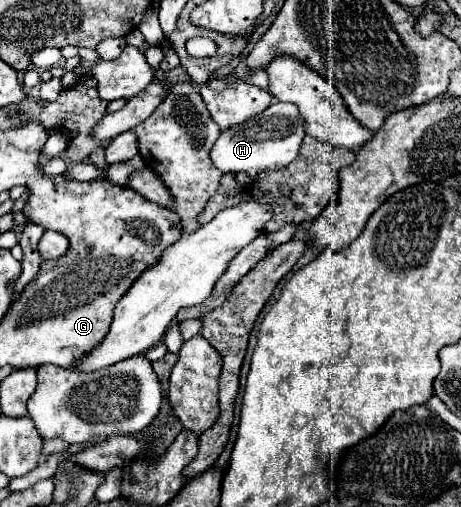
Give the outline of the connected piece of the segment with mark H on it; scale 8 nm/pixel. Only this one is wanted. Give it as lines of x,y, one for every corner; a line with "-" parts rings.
276,101
266,111
262,111
262,115
250,119
250,123
242,123
242,127
222,131
210,155
214,159
214,165
224,173
244,171
248,175
256,175
262,171
282,169
288,163
292,163
298,157
304,137
306,137
306,127
298,107
294,103

